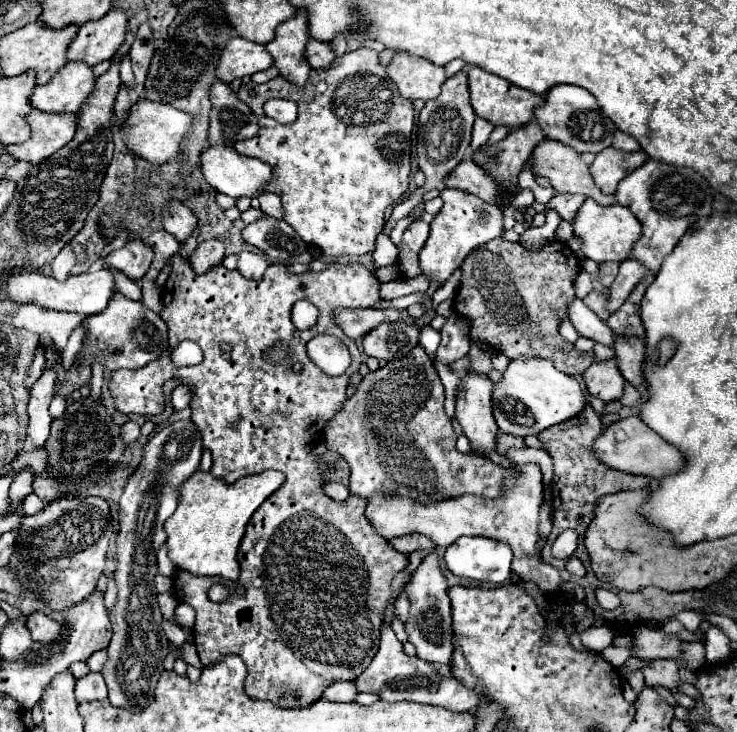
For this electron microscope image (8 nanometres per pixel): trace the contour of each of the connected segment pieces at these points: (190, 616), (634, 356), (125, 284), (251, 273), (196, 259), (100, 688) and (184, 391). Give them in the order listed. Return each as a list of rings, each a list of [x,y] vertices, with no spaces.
[[[180,602],[178,608],[174,610],[174,620],[182,626],[182,628],[192,628],[194,626],[194,608]]]
[[[614,338],[614,350],[616,350],[616,366],[620,368],[622,376],[644,392],[646,388],[642,376],[644,342],[640,338]]]
[[[116,273],[114,279],[117,290],[127,298],[134,301],[142,300],[142,290],[138,283],[136,284],[122,273]]]
[[[240,252],[238,254],[238,272],[248,280],[260,280],[268,268],[268,260],[262,254],[254,252]]]
[[[220,240],[200,242],[198,248],[188,256],[188,262],[196,274],[206,274],[212,266],[218,266],[224,258],[224,244]]]
[[[88,672],[84,678],[76,680],[76,700],[94,702],[106,698],[106,684],[100,672]]]
[[[180,384],[180,386],[172,392],[172,404],[174,404],[174,408],[176,408],[176,410],[184,410],[184,408],[190,406],[190,402],[192,402],[192,390],[190,390],[190,386]]]

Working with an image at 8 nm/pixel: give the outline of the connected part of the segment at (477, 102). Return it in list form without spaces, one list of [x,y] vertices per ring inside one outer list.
[[[470,66],[468,76],[470,76],[470,102],[472,102],[476,116],[492,122],[494,126],[510,126],[510,128],[526,126],[534,118],[534,108],[544,104],[542,96],[528,92],[524,88],[518,88],[518,86],[510,84],[508,80],[504,80],[496,74],[490,74],[478,66]]]

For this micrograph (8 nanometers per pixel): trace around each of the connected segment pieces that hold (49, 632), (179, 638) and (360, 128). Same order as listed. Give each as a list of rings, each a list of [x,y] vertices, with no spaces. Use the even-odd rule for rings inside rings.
[[[34,612],[28,616],[26,626],[36,642],[52,642],[60,636],[60,622],[54,622],[50,616],[42,612]]]
[[[164,620],[164,632],[166,632],[166,638],[174,644],[174,646],[182,646],[184,642],[186,642],[186,634],[184,634],[184,630],[182,628],[178,628],[174,622],[168,622],[168,620]]]
[[[358,48],[356,52],[344,54],[344,56],[336,58],[336,60],[332,62],[332,66],[320,68],[320,70],[312,70],[312,74],[310,74],[310,78],[308,78],[308,86],[294,86],[292,82],[284,80],[282,76],[276,76],[276,78],[272,78],[272,80],[266,82],[266,84],[248,82],[248,84],[242,84],[242,86],[240,86],[238,98],[240,98],[244,104],[248,104],[254,114],[260,114],[260,118],[258,118],[258,122],[260,122],[260,134],[258,134],[256,138],[250,138],[250,140],[244,140],[244,142],[236,142],[234,148],[236,148],[240,154],[246,154],[246,156],[250,156],[250,158],[258,158],[258,160],[262,160],[262,162],[266,162],[266,164],[272,166],[272,182],[268,182],[268,190],[264,190],[264,192],[274,192],[274,194],[280,196],[282,208],[284,208],[284,220],[294,228],[294,232],[296,232],[306,244],[320,248],[322,254],[326,254],[326,256],[330,256],[330,258],[354,256],[354,254],[356,254],[356,256],[362,256],[362,254],[372,252],[372,250],[374,250],[376,236],[382,232],[382,228],[384,228],[384,224],[386,224],[384,214],[386,214],[388,206],[392,206],[392,204],[408,190],[408,176],[410,176],[410,134],[412,134],[412,126],[414,126],[414,108],[412,108],[412,102],[400,96],[400,92],[396,90],[396,84],[392,84],[392,80],[388,78],[386,68],[378,62],[378,52],[368,50],[368,48]],[[270,98],[294,100],[294,102],[298,104],[298,118],[296,118],[292,124],[288,124],[288,126],[282,126],[282,124],[278,124],[278,122],[264,122],[262,104],[264,104],[266,100],[270,100]],[[340,190],[356,190],[356,240],[346,240],[346,236],[332,236],[332,234],[336,234],[338,228],[344,228],[344,226],[340,226],[338,222],[332,222],[332,220],[328,218],[328,214],[342,214],[344,210],[350,212],[350,208],[354,210],[354,202],[350,204],[348,194],[346,194],[346,192],[340,192]],[[348,242],[352,242],[352,244],[356,242],[356,248],[346,250]]]

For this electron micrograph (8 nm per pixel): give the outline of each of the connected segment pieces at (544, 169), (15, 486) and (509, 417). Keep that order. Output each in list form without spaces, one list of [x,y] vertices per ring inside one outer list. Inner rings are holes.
[[[542,140],[540,144],[536,144],[536,148],[532,150],[532,160],[530,160],[530,170],[534,176],[544,176],[548,178],[550,186],[556,192],[566,192],[566,194],[584,194],[588,198],[594,198],[598,204],[612,204],[614,196],[606,196],[600,192],[598,186],[594,186],[592,174],[588,170],[588,166],[582,162],[580,154],[556,140]]]
[[[24,468],[14,476],[14,482],[10,486],[10,502],[12,502],[10,510],[14,510],[18,504],[24,502],[28,494],[32,494],[32,482],[34,482],[34,472],[30,468]]]
[[[532,356],[512,358],[508,368],[502,372],[502,380],[494,384],[492,408],[496,424],[502,432],[514,436],[528,436],[546,430],[548,426],[574,418],[588,404],[582,394],[582,386],[576,378],[554,368],[552,362]],[[510,396],[510,398],[506,398]]]

